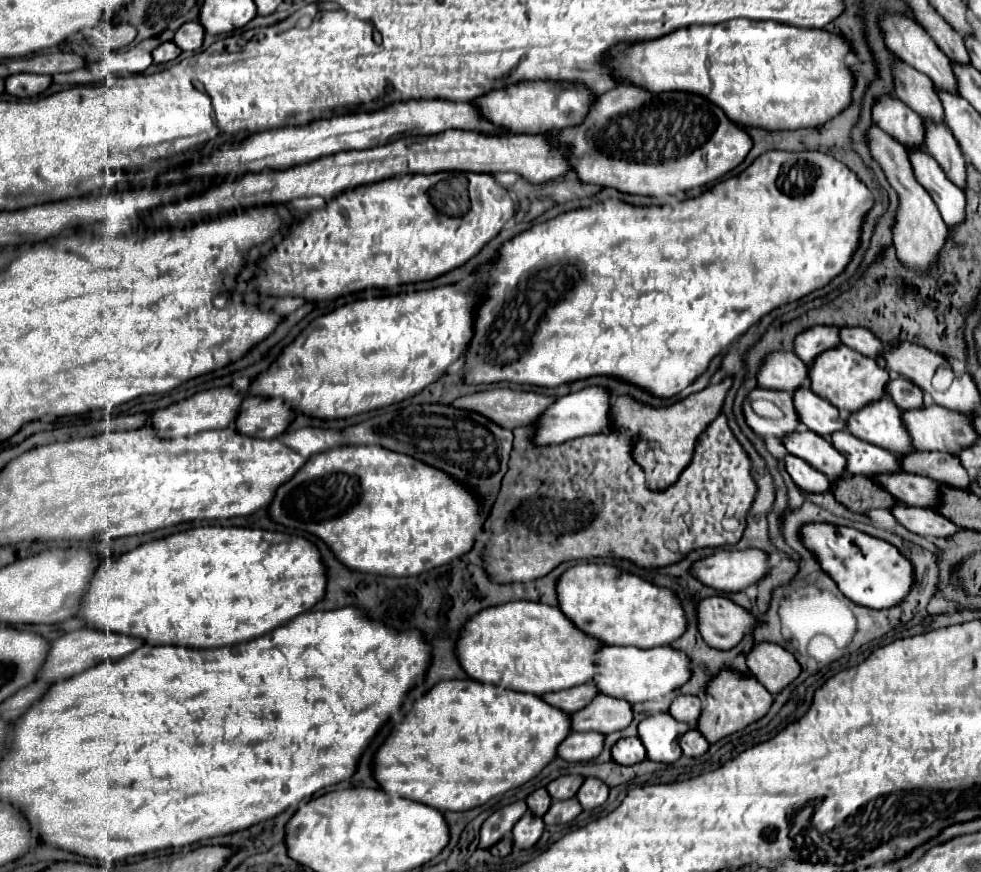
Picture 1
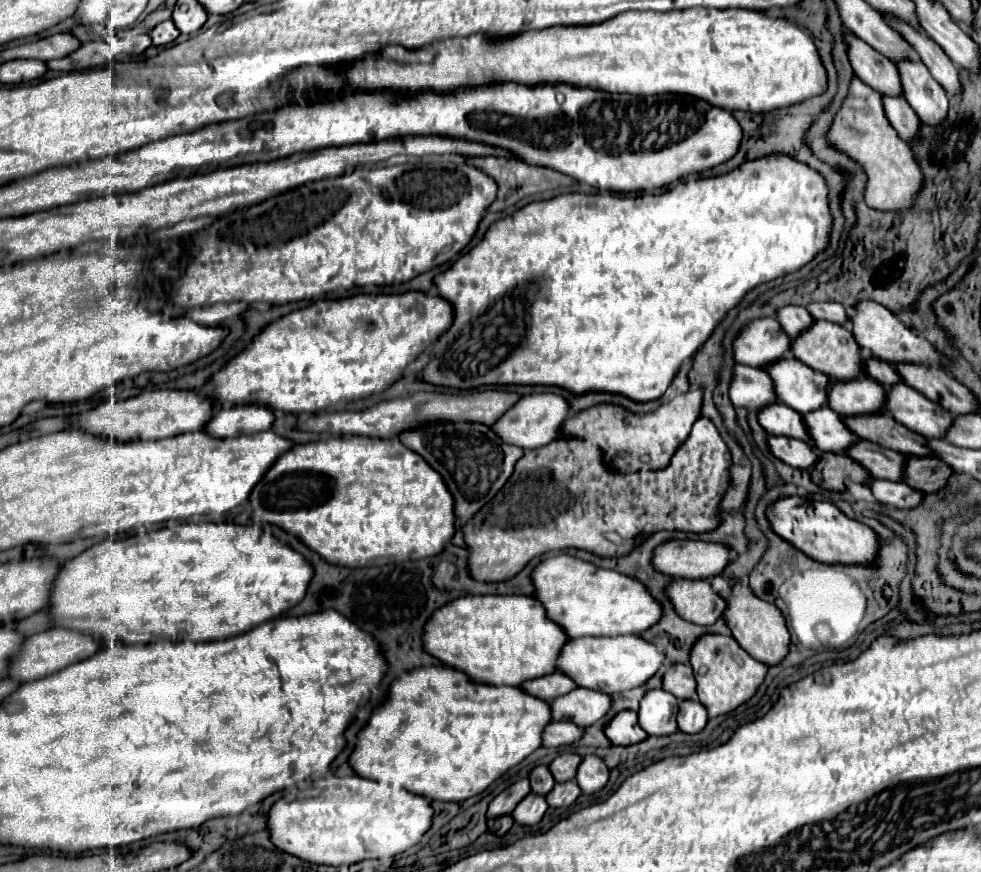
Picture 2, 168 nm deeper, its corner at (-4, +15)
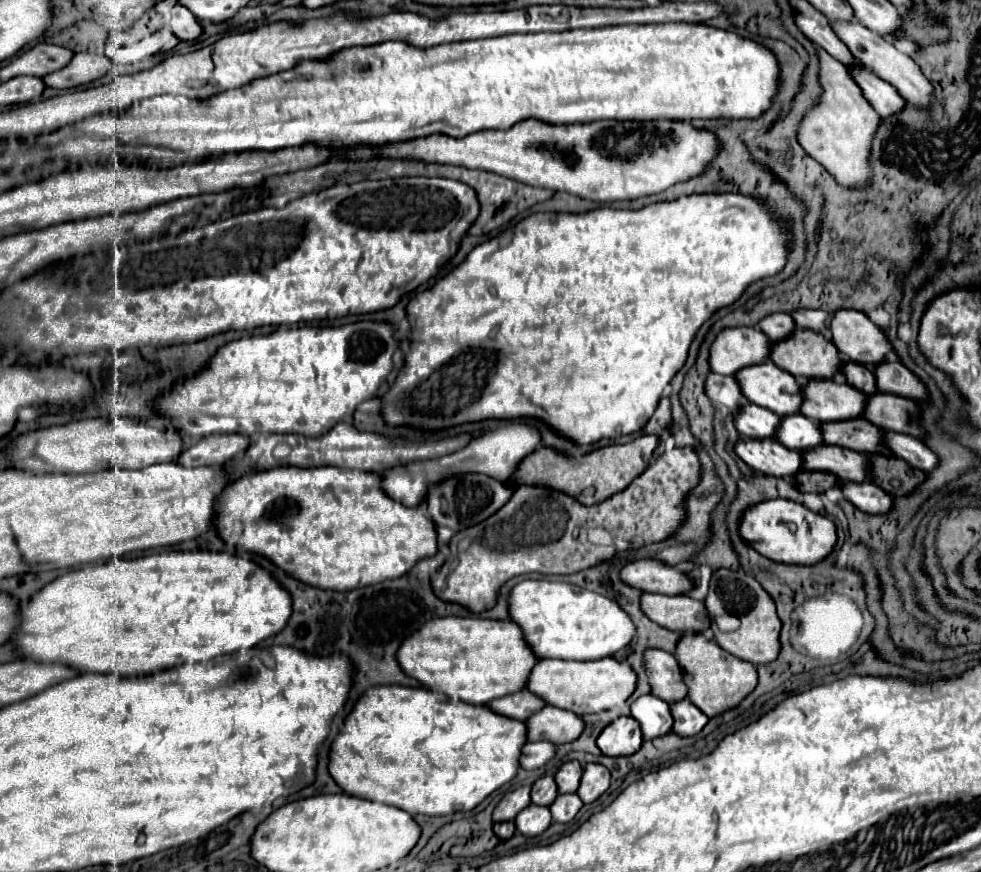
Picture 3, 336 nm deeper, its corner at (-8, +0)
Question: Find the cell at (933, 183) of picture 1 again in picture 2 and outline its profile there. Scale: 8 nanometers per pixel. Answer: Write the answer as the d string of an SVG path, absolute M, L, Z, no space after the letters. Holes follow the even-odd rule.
M883 96L883 106L891 126L897 130L901 140L905 140L907 144L913 144L917 132L923 126L923 122L913 112L913 108L903 98L887 98L887 96Z

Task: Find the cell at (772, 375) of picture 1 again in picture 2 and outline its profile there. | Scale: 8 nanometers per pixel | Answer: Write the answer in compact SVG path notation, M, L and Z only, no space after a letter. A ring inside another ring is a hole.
M759 318L741 330L733 348L737 364L767 368L785 358L785 352L791 350L791 338L785 336L777 318Z

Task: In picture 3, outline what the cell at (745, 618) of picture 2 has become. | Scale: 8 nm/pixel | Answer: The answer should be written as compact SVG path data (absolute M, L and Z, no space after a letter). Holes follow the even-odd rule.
M731 569L713 571L711 581L709 581L709 593L705 597L705 607L713 621L719 621L723 615L729 615L729 617L739 619L741 623L739 629L735 631L721 631L717 629L717 625L711 625L717 645L721 645L725 651L753 665L771 663L773 659L777 659L779 649L781 649L779 645L781 621L777 617L771 595L751 575L743 571L731 571Z

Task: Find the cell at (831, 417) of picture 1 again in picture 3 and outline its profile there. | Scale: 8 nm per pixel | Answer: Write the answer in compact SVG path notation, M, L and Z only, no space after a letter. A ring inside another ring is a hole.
M771 361L741 369L735 379L749 403L765 407L781 417L799 413L803 403L801 383Z

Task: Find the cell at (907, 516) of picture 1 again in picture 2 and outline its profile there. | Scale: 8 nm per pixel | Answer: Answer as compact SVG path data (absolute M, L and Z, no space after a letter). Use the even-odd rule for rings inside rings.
M871 480L867 486L881 504L891 504L895 508L917 508L923 504L923 494L909 488L905 482Z

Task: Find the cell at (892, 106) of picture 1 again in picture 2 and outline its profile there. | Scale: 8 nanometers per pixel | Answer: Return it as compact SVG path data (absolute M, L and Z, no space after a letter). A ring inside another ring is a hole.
M847 34L849 60L855 74L881 96L903 96L901 76L893 62L853 34Z

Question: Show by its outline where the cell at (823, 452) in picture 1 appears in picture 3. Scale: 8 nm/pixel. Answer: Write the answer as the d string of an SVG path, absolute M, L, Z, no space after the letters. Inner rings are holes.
M753 403L741 405L741 409L733 417L733 425L743 437L751 439L765 439L773 437L779 427L779 417L765 407L757 407Z

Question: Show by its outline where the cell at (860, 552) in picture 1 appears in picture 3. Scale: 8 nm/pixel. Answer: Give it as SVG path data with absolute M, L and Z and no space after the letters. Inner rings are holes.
M769 499L769 501L761 501L747 507L739 521L739 535L759 555L777 563L813 565L825 559L835 545L833 521L789 499ZM787 523L795 523L795 531L789 531Z

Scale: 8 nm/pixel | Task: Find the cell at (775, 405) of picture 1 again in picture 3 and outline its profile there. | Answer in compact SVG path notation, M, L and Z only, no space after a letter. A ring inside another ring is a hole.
M709 373L705 379L705 393L709 395L713 403L723 403L733 413L737 413L739 407L745 403L735 377L723 377L717 373Z

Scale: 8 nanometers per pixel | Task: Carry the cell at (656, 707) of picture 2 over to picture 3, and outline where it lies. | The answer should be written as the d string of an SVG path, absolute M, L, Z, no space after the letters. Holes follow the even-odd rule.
M641 695L631 703L631 717L641 725L643 739L653 739L671 731L673 717L669 705L655 695Z

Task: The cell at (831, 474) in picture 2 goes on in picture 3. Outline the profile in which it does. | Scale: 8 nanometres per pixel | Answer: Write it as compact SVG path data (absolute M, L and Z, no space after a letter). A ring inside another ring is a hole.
M801 469L797 475L797 489L801 493L825 493L827 489L835 487L837 485L837 477L831 475L831 473L825 473L825 471L805 471Z

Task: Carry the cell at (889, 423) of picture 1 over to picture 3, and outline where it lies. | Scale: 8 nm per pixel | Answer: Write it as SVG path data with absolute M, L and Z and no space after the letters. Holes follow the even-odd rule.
M809 379L803 391L805 403L801 403L801 415L807 419L829 423L863 415L867 397L841 379Z

